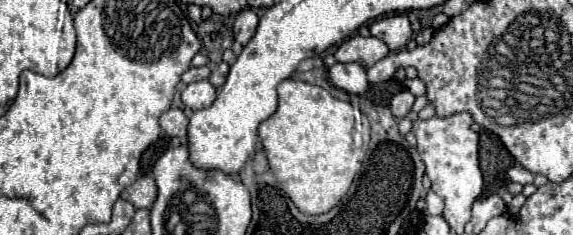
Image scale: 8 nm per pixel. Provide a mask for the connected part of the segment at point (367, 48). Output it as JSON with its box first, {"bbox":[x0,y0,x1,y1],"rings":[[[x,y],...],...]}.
{"bbox":[335,35,389,69],"rings":[[[355,35],[355,37],[347,39],[335,51],[335,59],[339,63],[359,63],[359,65],[363,65],[363,67],[369,69],[379,59],[383,59],[387,53],[389,53],[389,47],[381,39]]]}

